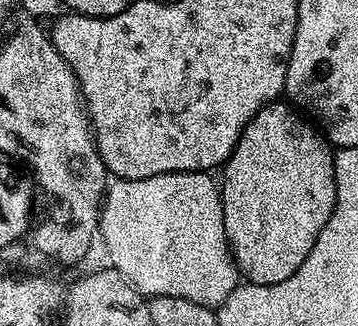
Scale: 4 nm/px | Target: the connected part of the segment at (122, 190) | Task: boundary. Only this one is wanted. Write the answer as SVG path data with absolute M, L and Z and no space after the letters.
M174 171L157 177L145 177L144 179L115 179L108 186L105 198L99 212L98 238L103 239L103 247L111 258L110 266L130 287L134 287L138 294L144 297L152 295L164 295L165 297L185 297L185 301L197 301L197 305L215 309L220 303L233 293L233 289L240 286L241 276L235 267L235 259L231 256L231 247L227 244L225 233L225 217L223 216L223 196L218 182L211 180L212 176L205 171Z

